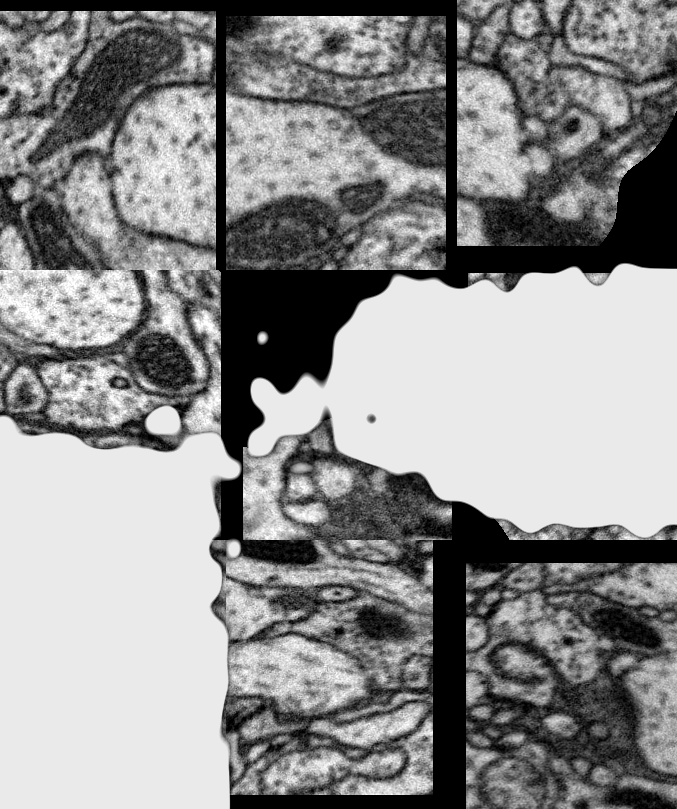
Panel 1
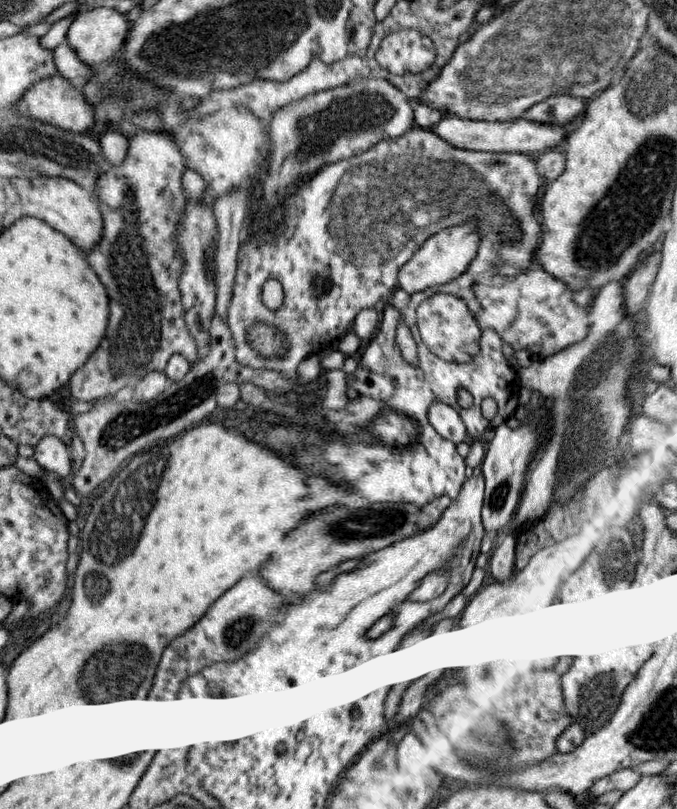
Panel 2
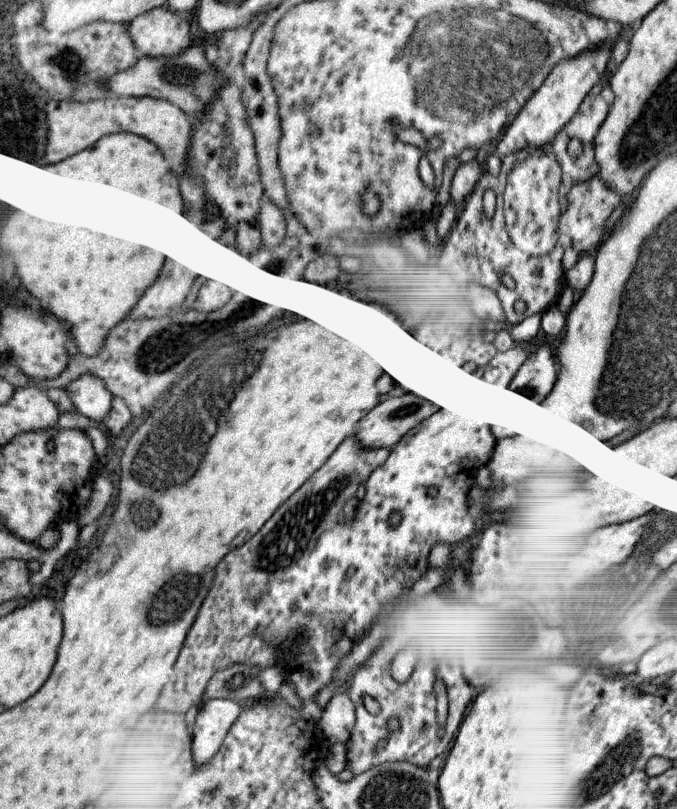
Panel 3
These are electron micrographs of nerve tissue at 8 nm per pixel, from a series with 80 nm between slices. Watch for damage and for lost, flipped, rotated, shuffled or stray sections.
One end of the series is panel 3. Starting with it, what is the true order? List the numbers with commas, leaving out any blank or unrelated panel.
3, 2, 1

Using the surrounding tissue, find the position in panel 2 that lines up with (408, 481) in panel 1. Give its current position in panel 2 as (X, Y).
(589, 477)

